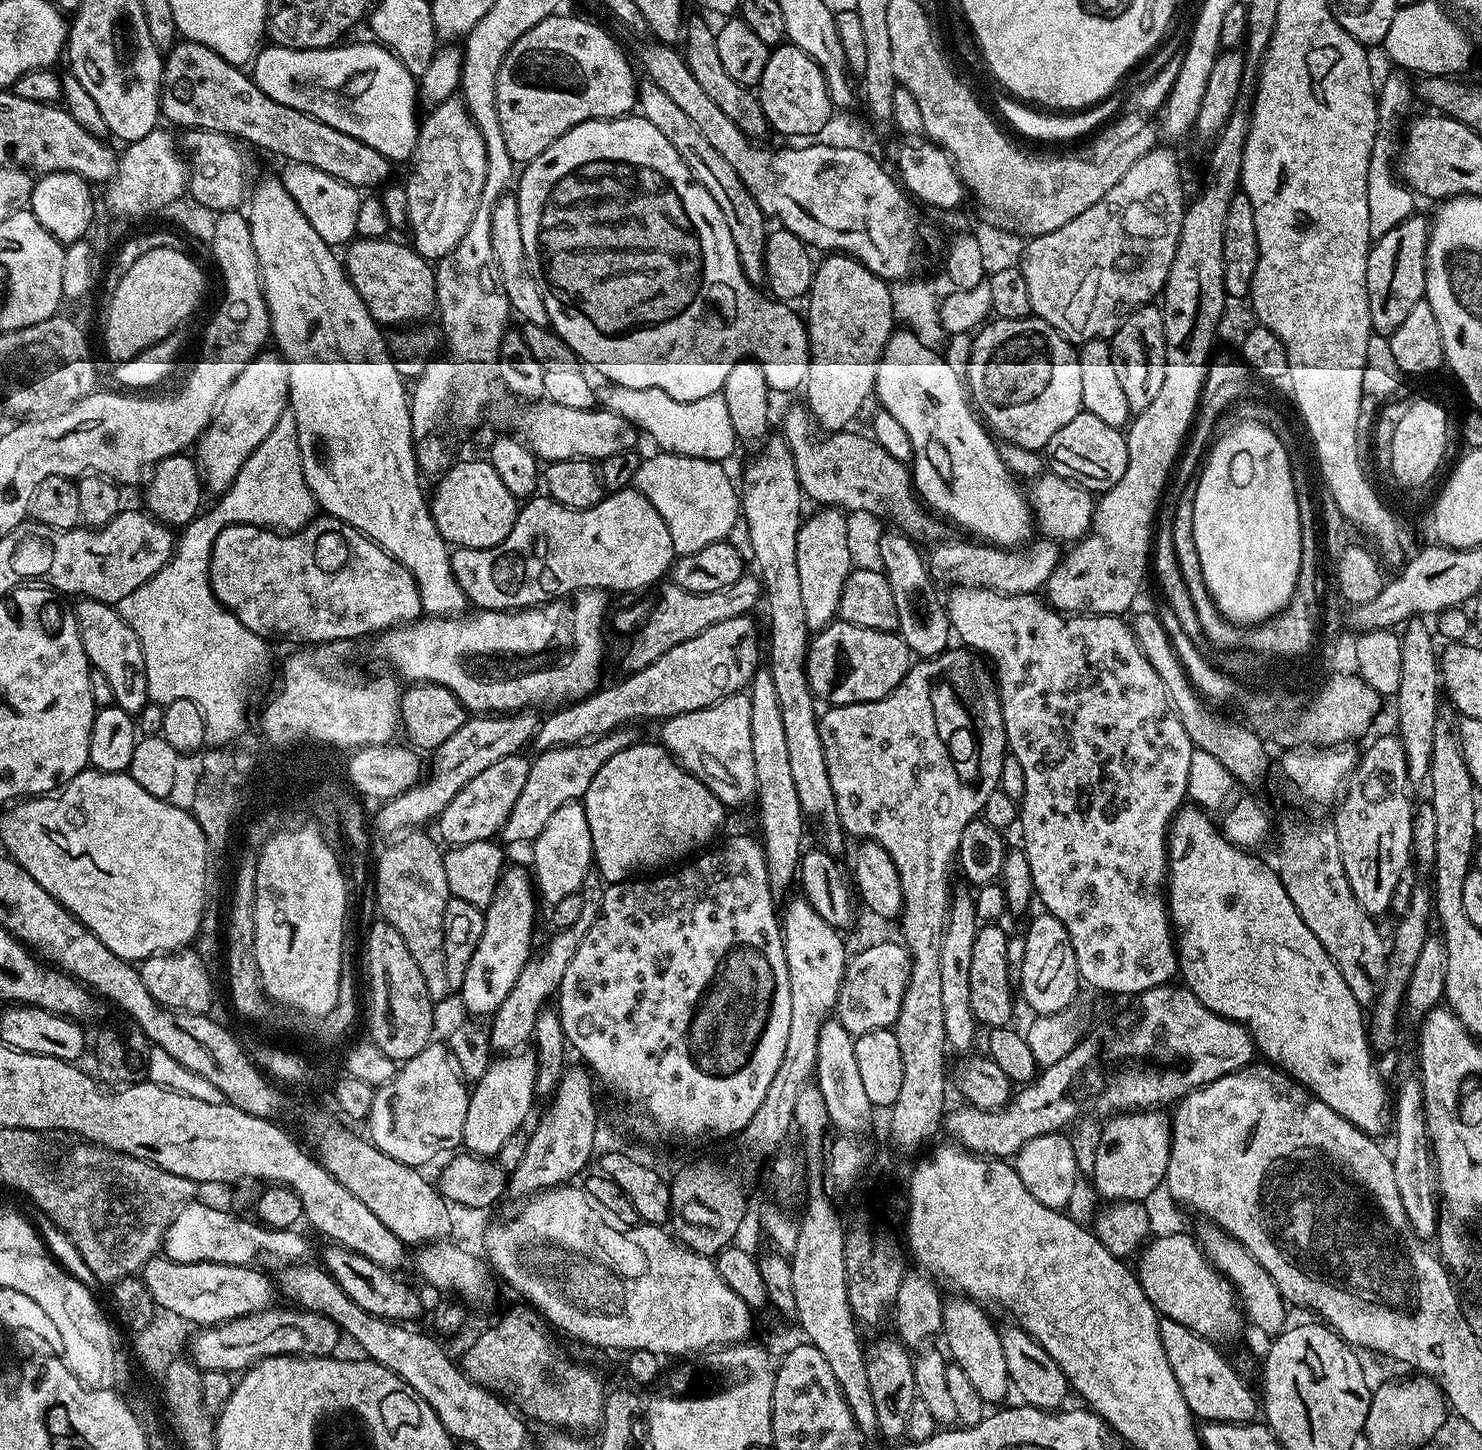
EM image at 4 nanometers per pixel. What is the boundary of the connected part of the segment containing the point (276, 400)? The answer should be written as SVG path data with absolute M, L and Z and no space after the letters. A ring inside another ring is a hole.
M279 355L255 356L234 378L231 387L224 392L224 399L208 423L208 429L200 435L194 448L194 459L199 467L202 483L209 493L223 494L238 478L242 466L258 450L262 438L278 426L278 418L289 411L288 391L290 378L287 363Z

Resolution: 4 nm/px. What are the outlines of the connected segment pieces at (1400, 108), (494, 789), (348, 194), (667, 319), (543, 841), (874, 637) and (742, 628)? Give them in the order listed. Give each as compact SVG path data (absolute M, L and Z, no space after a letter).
M1388 76L1378 88L1378 127L1376 141L1372 147L1370 170L1366 174L1366 202L1370 209L1370 234L1378 238L1382 234L1390 234L1394 226L1413 215L1412 200L1414 193L1407 184L1403 183L1394 171L1394 148L1392 152L1392 135L1396 132L1396 123L1400 115L1407 110L1414 100L1414 88L1400 76Z
M520 754L502 758L502 762L486 766L486 770L482 770L476 778L470 778L470 782L462 786L460 793L444 807L438 817L439 839L445 845L491 840L503 829L510 810L514 810L514 802L518 802L518 794L522 794L522 786L526 786L529 761L523 760L524 758Z
M288 162L283 167L282 179L286 190L290 194L290 198L294 198L294 202L298 202L298 210L302 210L302 214L306 214L306 222L310 222L310 226L314 226L314 230L318 230L318 238L322 238L322 242L333 246L347 245L357 235L356 223L362 199L361 193L346 182L342 182L314 166Z
M629 114L626 116L617 116L610 120L588 120L582 121L581 124L574 125L568 132L562 133L561 136L553 141L551 146L543 150L532 161L525 163L522 170L524 173L519 173L518 184L520 180L520 189L514 192L514 199L517 202L518 214L521 220L522 245L525 247L525 258L528 262L528 267L532 269L532 277L535 278L536 284L540 287L542 294L542 302L546 302L546 314L548 322L553 332L568 345L573 353L576 352L588 364L593 364L602 375L605 376L605 381L618 384L621 388L657 388L666 394L670 394L670 398L674 398L678 402L694 402L698 398L706 398L707 396L717 395L723 389L726 382L726 374L730 374L733 364L741 358L751 358L760 365L760 370L768 380L769 389L773 393L776 392L792 392L801 387L805 376L808 375L808 329L805 321L796 312L791 312L789 305L784 302L777 302L775 299L769 298L767 295L759 296L755 292L753 281L747 280L744 277L744 272L740 267L739 258L736 255L734 242L731 241L730 230L727 229L726 222L723 221L723 216L719 212L718 205L714 202L714 198L703 188L703 186L695 179L690 169L680 160L678 152L674 146L666 138L666 134L662 134L662 130L658 130L658 126L654 126L650 121L639 114Z
M572 801L556 810L550 821L546 822L546 829L542 830L536 841L533 841L532 848L534 848L534 866L532 865L534 882L541 899L543 901L545 899L547 905L562 902L567 895L579 891L594 862L592 839L583 803Z
M841 619L815 633L806 653L809 689L817 701L829 700L832 706L881 700L899 686L909 667L908 647L896 632L870 630Z
M747 615L714 622L692 638L670 646L662 658L650 662L650 666L642 670L625 675L620 678L624 680L617 684L601 687L591 696L557 707L560 709L553 716L543 717L536 732L535 751L542 753L561 744L583 744L597 736L615 733L620 730L616 728L622 727L627 720L660 722L682 712L708 708L722 698L743 693L758 671L755 658L748 656L752 652L751 644L756 640L752 619Z

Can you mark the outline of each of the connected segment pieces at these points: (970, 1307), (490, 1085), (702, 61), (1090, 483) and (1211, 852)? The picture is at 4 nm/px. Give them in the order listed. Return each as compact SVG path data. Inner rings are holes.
M956 1294L953 1300L944 1300L944 1322L942 1337L948 1346L947 1353L953 1363L962 1366L966 1378L974 1382L974 1388L980 1393L985 1405L996 1406L1001 1403L1007 1392L1010 1392L1006 1354L1002 1354L1001 1329L992 1325L992 1320L983 1312L981 1305L971 1298Z
M498 1058L486 1074L475 1081L469 1093L466 1122L463 1124L463 1145L473 1155L487 1158L499 1155L502 1146L513 1139L536 1102L536 1068L520 1058Z
M689 15L682 28L682 55L686 66L690 68L690 74L702 86L702 91L706 93L718 105L718 110L725 112L737 126L750 138L760 138L765 131L769 131L768 119L764 117L764 112L760 109L760 102L757 93L751 87L734 82L730 74L722 67L722 62L718 58L718 46L713 29L708 29L708 24L700 16Z
M1082 410L1070 418L1070 422L1066 422L1066 426L1062 426L1054 438L1050 438L1046 455L1055 475L1071 480L1093 494L1100 494L1112 488L1114 482L1126 474L1128 442L1121 429L1106 426L1106 422L1101 422L1099 418L1094 418L1094 414Z
M1181 806L1176 811L1176 817L1168 826L1168 875L1166 877L1166 903L1171 927L1174 929L1174 943L1178 957L1178 972L1186 987L1197 996L1198 1002L1208 1007L1212 1012L1224 1016L1228 1020L1236 1021L1247 1027L1255 1044L1255 1051L1264 1055L1272 1064L1277 1064L1281 1073L1287 1074L1298 1084L1303 1084L1313 1096L1317 1096L1330 1110L1334 1110L1342 1118L1346 1118L1355 1128L1361 1128L1373 1138L1380 1138L1384 1127L1390 1124L1390 1092L1384 1089L1380 1081L1380 1072L1372 1061L1373 1049L1370 1047L1370 1036L1366 1031L1366 1016L1362 1013L1362 1005L1350 994L1350 986L1342 978L1338 966L1326 954L1322 942L1310 934L1310 926L1302 922L1298 910L1294 910L1294 902L1290 902L1290 894L1280 881L1279 871L1268 864L1263 864L1251 851L1240 848L1224 836L1217 821L1212 821L1207 811L1199 806Z

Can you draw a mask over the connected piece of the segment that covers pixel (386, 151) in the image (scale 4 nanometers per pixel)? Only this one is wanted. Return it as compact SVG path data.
M341 42L331 48L261 47L255 53L250 75L262 94L274 98L274 102L282 102L282 106L294 106L294 110L302 110L302 114L310 114L318 118L318 122L326 122L326 126L334 126L334 130L342 130L342 134L350 134L350 138L366 142L366 146L374 146L374 150L378 150L378 154L387 160L408 162L415 148L418 129L417 77L412 76L399 58L379 42L347 43Z

